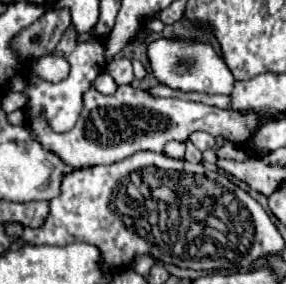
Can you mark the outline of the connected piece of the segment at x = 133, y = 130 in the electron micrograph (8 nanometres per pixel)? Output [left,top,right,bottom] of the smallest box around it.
[29,84,263,168]

